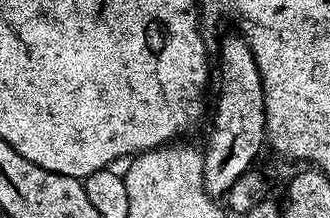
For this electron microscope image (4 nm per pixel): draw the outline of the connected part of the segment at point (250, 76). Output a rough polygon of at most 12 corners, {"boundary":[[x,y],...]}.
{"boundary":[[247,37],[219,48],[219,97],[201,152],[216,198],[267,140],[263,79]]}

